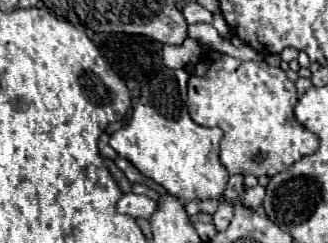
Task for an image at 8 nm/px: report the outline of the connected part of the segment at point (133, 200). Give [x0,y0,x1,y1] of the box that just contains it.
[118,193,158,219]

